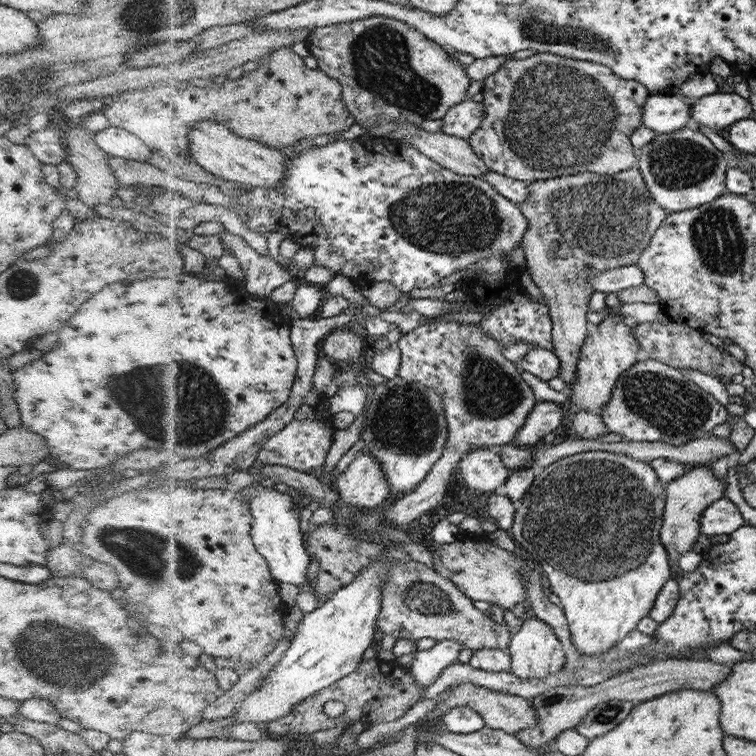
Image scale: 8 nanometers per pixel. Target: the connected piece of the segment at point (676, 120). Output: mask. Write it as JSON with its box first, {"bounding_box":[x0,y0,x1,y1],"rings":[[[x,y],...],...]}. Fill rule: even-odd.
{"bounding_box":[642,92,690,135],"rings":[[[660,92],[649,95],[642,109],[642,124],[658,135],[683,129],[690,118],[690,106],[684,103],[680,94]]]}

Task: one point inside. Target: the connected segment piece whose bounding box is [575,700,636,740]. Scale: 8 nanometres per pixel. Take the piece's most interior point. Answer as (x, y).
(604, 718)

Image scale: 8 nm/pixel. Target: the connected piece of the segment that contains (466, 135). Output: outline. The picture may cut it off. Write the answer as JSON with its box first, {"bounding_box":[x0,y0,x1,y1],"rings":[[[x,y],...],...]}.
{"bounding_box":[440,100,485,140],"rings":[[[472,100],[456,104],[444,115],[440,132],[468,140],[477,131],[485,118],[485,106]]]}

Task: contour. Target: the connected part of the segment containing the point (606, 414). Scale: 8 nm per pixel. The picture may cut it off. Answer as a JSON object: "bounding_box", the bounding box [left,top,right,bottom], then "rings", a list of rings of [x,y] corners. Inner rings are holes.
{"bounding_box":[600,361,730,446],"rings":[[[638,361],[619,377],[613,396],[600,412],[609,432],[621,434],[628,442],[664,442],[674,446],[709,434],[730,415],[726,406],[698,387],[678,368],[662,361]]]}

